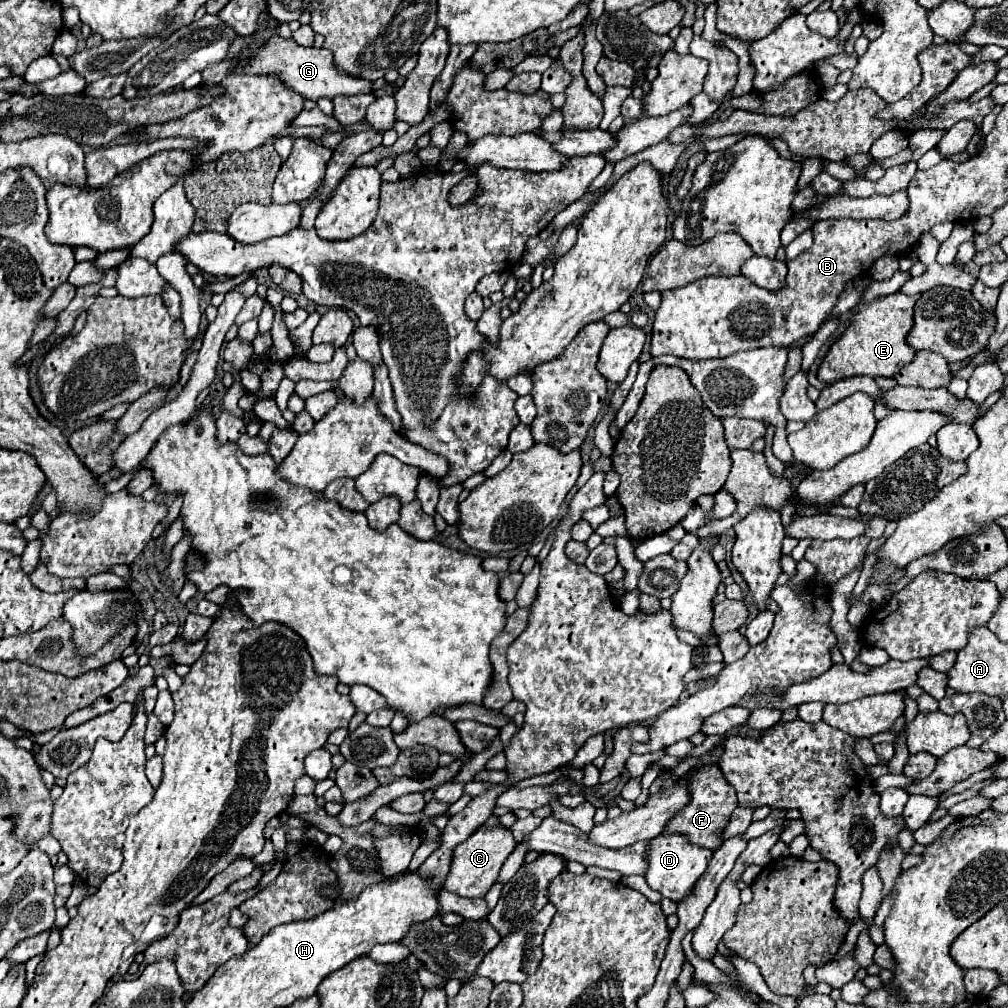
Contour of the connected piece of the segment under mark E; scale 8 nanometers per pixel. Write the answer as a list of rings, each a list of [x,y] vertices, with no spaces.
[[[893,293],[887,297],[877,297],[873,303],[861,303],[853,313],[849,327],[823,357],[817,377],[825,383],[835,383],[853,375],[893,377],[905,363],[911,363],[915,355],[915,351],[905,343],[905,337],[913,327],[915,301],[915,295]]]

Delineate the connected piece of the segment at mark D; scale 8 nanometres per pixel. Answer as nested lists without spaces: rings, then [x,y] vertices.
[[[659,835],[647,845],[647,885],[671,901],[681,901],[697,883],[713,857],[711,849],[689,843],[683,835]]]

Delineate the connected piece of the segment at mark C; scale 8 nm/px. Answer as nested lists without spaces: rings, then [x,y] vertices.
[[[503,825],[479,827],[467,841],[463,841],[455,847],[453,857],[451,857],[451,869],[445,879],[445,889],[451,893],[457,893],[459,897],[471,897],[471,899],[485,897],[487,891],[491,889],[491,885],[497,881],[503,861],[509,857],[509,853],[513,849],[515,849],[515,841],[507,827],[503,827]]]

